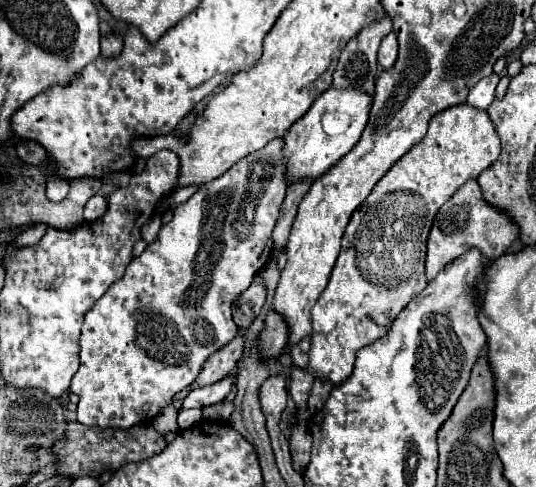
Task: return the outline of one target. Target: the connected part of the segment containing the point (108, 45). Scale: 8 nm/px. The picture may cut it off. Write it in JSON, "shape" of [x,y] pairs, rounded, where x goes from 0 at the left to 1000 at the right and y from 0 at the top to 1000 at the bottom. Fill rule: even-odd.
{"shape":[[[201,74],[190,78],[190,115],[216,119],[228,107],[228,74]]]}

